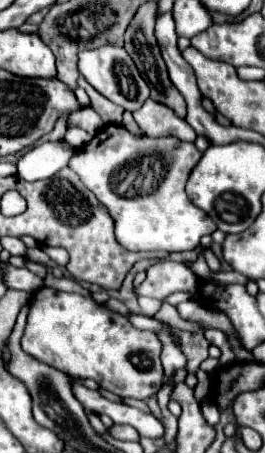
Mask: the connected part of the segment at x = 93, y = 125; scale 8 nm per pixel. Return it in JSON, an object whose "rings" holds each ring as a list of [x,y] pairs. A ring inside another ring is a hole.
{"rings":[[[82,108],[82,110],[72,112],[72,114],[68,116],[68,124],[86,130],[86,132],[92,134],[92,136],[94,136],[102,126],[104,126],[102,118],[100,118],[92,108]]]}

